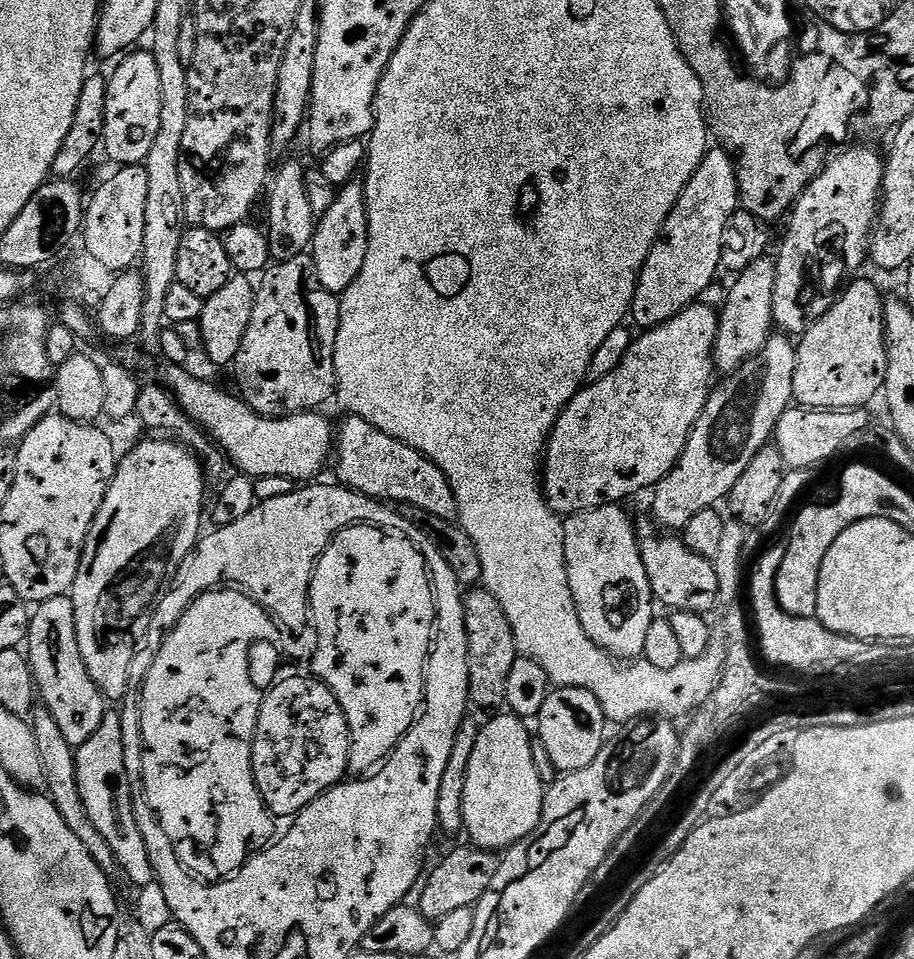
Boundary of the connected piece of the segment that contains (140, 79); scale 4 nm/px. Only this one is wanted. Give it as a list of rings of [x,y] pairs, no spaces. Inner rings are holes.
[[[129,51],[119,61],[121,64],[113,70],[112,76],[107,77],[108,97],[102,152],[116,166],[143,165],[154,147],[154,140],[158,138],[162,122],[162,81],[158,79],[158,62],[154,62],[151,51],[140,51]]]

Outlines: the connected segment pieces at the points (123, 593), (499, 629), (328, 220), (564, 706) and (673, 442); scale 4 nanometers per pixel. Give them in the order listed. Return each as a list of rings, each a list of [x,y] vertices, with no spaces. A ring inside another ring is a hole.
[[[148,439],[152,440],[142,441],[125,456],[123,453],[117,463],[106,498],[92,523],[70,593],[74,602],[74,622],[78,630],[78,650],[82,650],[82,662],[86,662],[86,670],[90,670],[94,686],[98,686],[108,702],[120,702],[129,695],[128,687],[134,681],[132,663],[150,630],[152,609],[175,578],[182,562],[201,539],[200,523],[206,520],[206,469],[200,457],[174,440]]]
[[[483,586],[473,587],[463,593],[464,613],[466,614],[466,642],[468,643],[468,661],[470,662],[469,701],[476,704],[487,714],[495,713],[505,707],[506,681],[510,679],[510,670],[518,659],[514,630],[506,610]]]
[[[349,182],[337,191],[334,206],[330,206],[330,210],[316,221],[310,255],[316,267],[318,282],[327,292],[343,294],[358,278],[358,274],[362,274],[367,249],[368,215],[364,201],[364,185],[360,182]]]
[[[557,688],[549,691],[546,702],[542,702],[542,710],[538,717],[540,732],[538,738],[550,754],[550,761],[557,773],[567,774],[586,770],[598,758],[598,754],[606,743],[604,724],[606,717],[598,698],[585,688]]]
[[[697,302],[689,306],[686,310],[682,310],[682,314],[678,314],[674,318],[670,318],[670,322],[659,324],[656,328],[650,328],[641,331],[635,337],[630,346],[630,350],[626,350],[626,358],[622,358],[622,362],[618,366],[618,370],[614,370],[614,374],[606,374],[606,378],[589,383],[580,389],[576,396],[564,408],[564,413],[558,418],[558,422],[554,426],[552,435],[548,437],[548,446],[542,461],[542,487],[544,496],[548,500],[548,505],[558,513],[561,517],[567,518],[573,516],[576,512],[589,512],[595,508],[601,508],[607,504],[620,504],[628,500],[631,496],[636,496],[639,492],[655,489],[657,484],[662,482],[662,478],[666,478],[666,474],[670,474],[670,470],[674,470],[674,466],[678,462],[680,455],[684,453],[684,447],[688,444],[688,439],[692,433],[692,427],[698,422],[698,418],[702,414],[702,410],[708,401],[708,393],[714,387],[714,353],[716,351],[716,335],[720,329],[720,317],[717,309],[714,307],[707,308],[704,302]]]

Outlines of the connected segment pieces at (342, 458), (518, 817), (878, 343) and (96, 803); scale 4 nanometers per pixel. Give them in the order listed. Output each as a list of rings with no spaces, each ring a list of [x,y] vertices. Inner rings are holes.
[[[349,415],[348,420],[338,424],[338,435],[334,440],[334,464],[339,483],[354,492],[361,492],[371,500],[391,502],[396,506],[421,508],[443,520],[455,521],[456,499],[450,482],[434,462],[430,462],[418,450],[382,434],[370,422]]]
[[[496,714],[489,720],[492,721],[481,727],[478,742],[474,742],[470,770],[466,770],[462,810],[464,832],[472,839],[469,841],[475,847],[499,853],[535,833],[542,814],[546,785],[539,780],[534,764],[534,754],[531,753],[534,736],[528,733],[524,725],[527,723],[511,714]]]
[[[853,279],[852,283],[841,292],[840,296],[834,302],[834,306],[826,314],[822,314],[822,318],[818,322],[814,322],[814,326],[810,326],[803,336],[799,337],[796,344],[796,369],[794,370],[794,390],[792,395],[795,403],[802,408],[830,408],[833,410],[843,410],[845,408],[863,409],[864,404],[871,402],[875,396],[881,395],[884,387],[884,379],[886,378],[886,370],[888,369],[888,347],[886,346],[886,338],[884,337],[884,306],[885,297],[880,297],[880,292],[868,280]]]
[[[117,709],[105,711],[101,726],[75,749],[75,753],[82,802],[85,803],[91,822],[109,843],[110,850],[114,851],[119,871],[122,874],[124,872],[136,888],[141,889],[155,883],[146,842],[138,829],[136,812],[133,809],[133,798],[136,794],[126,770],[120,712]]]

